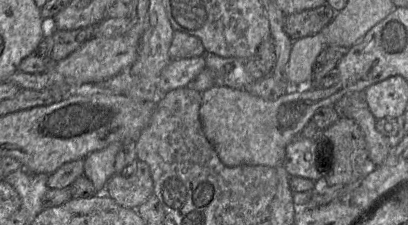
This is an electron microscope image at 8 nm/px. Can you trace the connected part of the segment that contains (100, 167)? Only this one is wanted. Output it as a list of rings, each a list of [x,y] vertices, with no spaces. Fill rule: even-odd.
[[[114,142],[84,158],[84,172],[97,193],[104,192],[107,181],[115,174],[115,157],[123,143]]]

